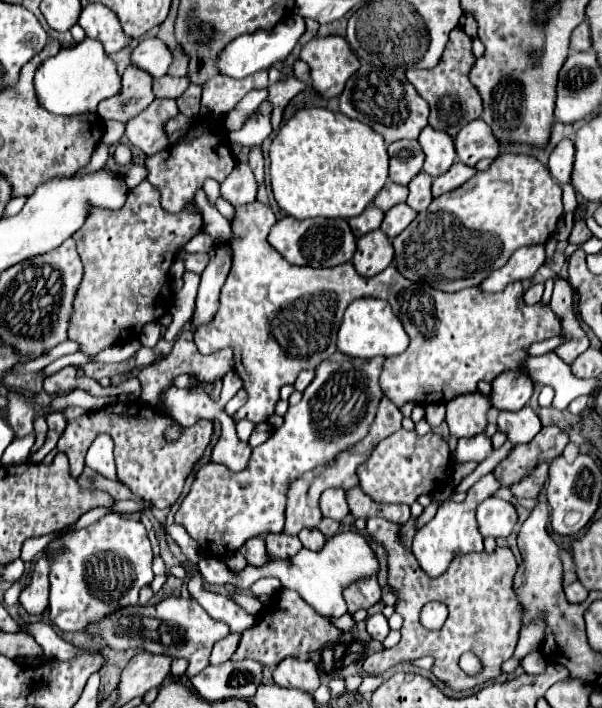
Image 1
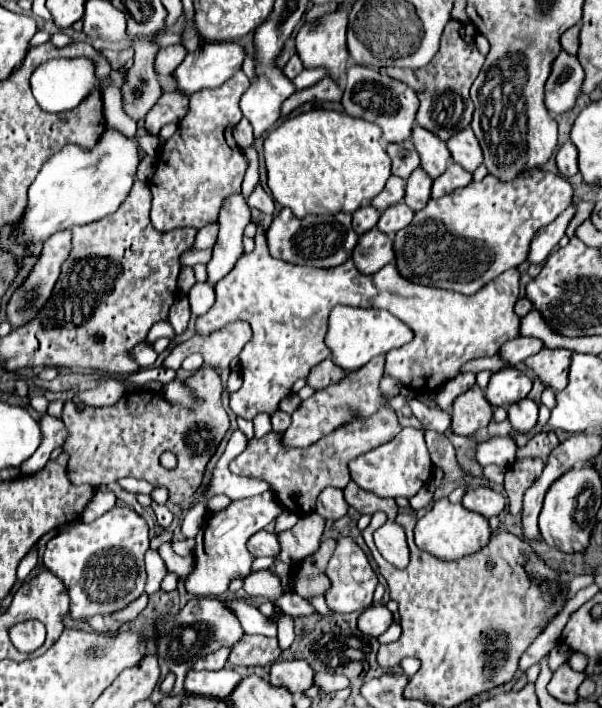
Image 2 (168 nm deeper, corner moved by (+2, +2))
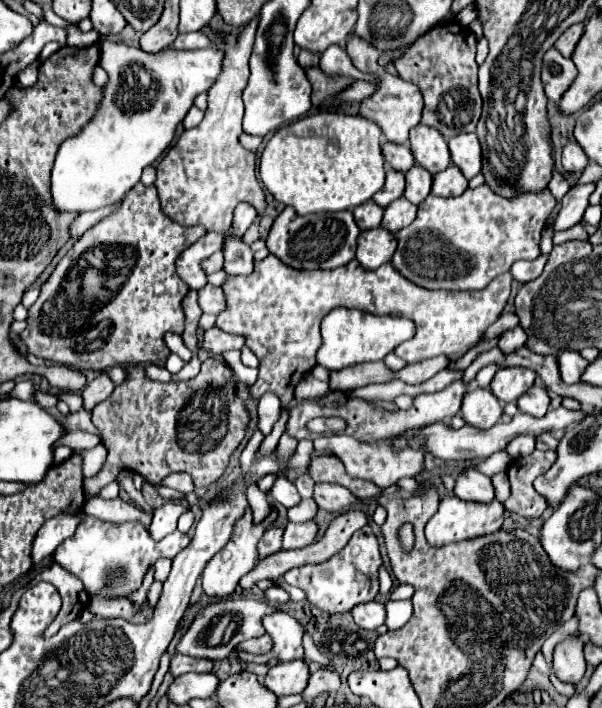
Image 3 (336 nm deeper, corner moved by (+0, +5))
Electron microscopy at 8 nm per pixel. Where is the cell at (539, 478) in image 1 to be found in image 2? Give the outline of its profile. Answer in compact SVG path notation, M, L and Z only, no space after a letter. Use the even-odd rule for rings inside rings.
M516 459L516 463L508 467L504 487L512 515L522 513L522 495L540 477L542 469L544 469L542 459Z

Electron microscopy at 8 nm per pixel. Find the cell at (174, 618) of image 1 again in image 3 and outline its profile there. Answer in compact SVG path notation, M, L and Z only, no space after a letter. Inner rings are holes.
M222 598L218 602L208 602L206 606L202 606L190 628L184 632L184 636L180 638L176 652L178 654L186 654L186 656L194 656L194 658L210 658L210 660L224 660L228 658L228 654L236 648L236 644L248 640L248 638L256 638L264 634L264 628L260 624L262 616L276 612L278 608L266 602L258 602L258 600L248 600L248 598Z

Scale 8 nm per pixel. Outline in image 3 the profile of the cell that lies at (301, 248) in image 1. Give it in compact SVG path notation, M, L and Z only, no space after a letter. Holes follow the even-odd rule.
M286 206L280 216L274 220L270 234L266 238L266 246L270 254L278 256L284 264L302 270L332 270L348 264L356 252L356 238L360 230L354 222L350 210L342 212L318 212L318 214L296 214L294 208Z

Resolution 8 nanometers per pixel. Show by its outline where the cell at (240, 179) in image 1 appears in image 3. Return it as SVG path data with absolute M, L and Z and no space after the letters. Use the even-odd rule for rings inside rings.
M228 234L226 242L224 242L224 270L228 274L248 274L252 272L252 250L250 246L244 242L242 236L234 236Z

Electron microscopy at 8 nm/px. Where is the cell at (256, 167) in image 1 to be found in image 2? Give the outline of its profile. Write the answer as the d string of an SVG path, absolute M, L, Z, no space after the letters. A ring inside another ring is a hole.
M258 185L256 191L250 195L248 205L250 205L252 209L258 209L258 211L264 213L264 215L272 215L272 213L274 213L274 201L272 201L270 195L266 195L266 191L264 191L260 185Z

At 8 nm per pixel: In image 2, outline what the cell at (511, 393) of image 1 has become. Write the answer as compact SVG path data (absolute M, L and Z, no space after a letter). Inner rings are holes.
M504 367L496 371L488 383L486 399L494 407L508 407L522 401L532 389L532 379L518 367Z

